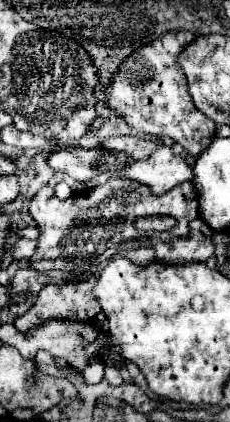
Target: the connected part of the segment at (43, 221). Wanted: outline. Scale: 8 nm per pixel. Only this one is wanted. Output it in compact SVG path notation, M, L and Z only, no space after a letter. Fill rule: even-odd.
M109 181L91 189L89 193L75 193L61 201L51 195L51 187L43 187L29 203L29 213L37 223L39 237L37 249L29 259L29 265L37 271L61 269L73 271L83 263L91 263L97 255L105 253L111 245L131 241L141 233L135 229L135 219L149 215L171 215L177 221L175 231L185 231L189 221L199 217L199 201L191 183L177 185L161 197L149 197L149 189L143 185L129 185L127 181ZM123 233L127 239L123 239Z

